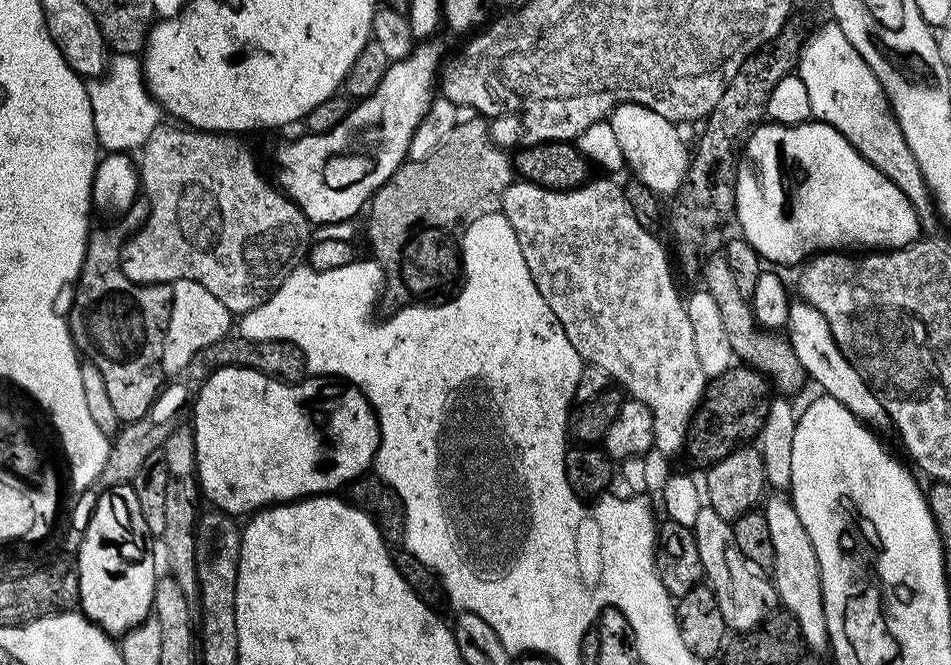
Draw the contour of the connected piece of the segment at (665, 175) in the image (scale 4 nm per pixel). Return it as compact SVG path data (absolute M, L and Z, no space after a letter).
M617 104L610 113L610 123L618 138L618 146L622 146L624 163L637 181L645 184L657 197L675 197L688 175L690 163L689 149L684 149L684 140L675 123L662 114L654 114L652 110L641 104Z

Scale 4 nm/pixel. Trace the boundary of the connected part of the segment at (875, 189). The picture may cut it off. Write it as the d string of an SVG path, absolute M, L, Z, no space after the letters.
M813 119L811 122L807 124L774 124L771 122L761 122L756 125L755 128L751 129L747 133L746 139L743 141L742 147L739 149L738 152L738 159L736 162L736 202L734 205L734 220L737 220L738 223L740 223L740 228L742 231L743 239L746 239L750 242L750 246L754 246L754 250L757 252L757 254L760 256L761 261L767 262L768 260L770 263L769 265L772 266L780 266L776 264L796 264L799 265L801 262L807 261L809 258L822 253L822 252L831 252L833 250L852 250L855 248L852 248L857 244L857 249L860 250L891 250L893 248L905 248L906 246L910 246L914 243L914 241L921 239L922 231L920 226L920 220L918 214L915 212L914 206L911 204L909 198L898 188L898 186L891 181L890 178L886 176L882 172L882 170L878 170L876 167L874 167L866 158L862 156L858 152L858 150L855 149L855 146L849 142L846 137L842 135L838 130L834 128L832 125L824 124L820 120Z

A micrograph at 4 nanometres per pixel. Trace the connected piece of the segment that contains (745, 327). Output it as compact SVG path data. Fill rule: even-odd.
M709 255L702 264L703 287L710 294L710 298L714 298L718 310L722 313L722 323L726 326L726 335L730 337L733 357L768 377L773 389L781 388L784 391L781 393L784 394L798 391L803 384L806 384L802 362L798 362L794 350L783 335L757 325L752 305L749 300L742 298L742 293L734 283L734 278L730 275L730 266L725 262L723 255L711 256Z

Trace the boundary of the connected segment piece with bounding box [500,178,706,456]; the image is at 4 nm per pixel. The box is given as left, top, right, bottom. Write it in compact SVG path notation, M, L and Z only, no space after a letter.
M596 178L589 179L588 183L584 184L580 188L571 188L568 192L555 192L549 188L539 188L536 184L529 184L527 182L521 183L519 186L513 186L505 190L504 197L500 203L500 208L502 209L502 215L508 219L510 226L514 230L514 234L518 238L518 246L522 246L522 258L526 258L526 266L530 270L530 274L534 278L534 286L538 286L538 294L542 294L542 298L546 298L546 302L550 306L550 310L558 318L558 322L562 326L562 330L566 330L566 338L570 338L570 342L574 346L574 350L578 350L581 360L584 361L585 365L593 364L596 367L600 367L605 371L605 374L609 376L631 399L637 400L645 404L649 410L652 412L652 417L654 418L654 448L658 453L661 452L664 456L672 456L676 451L683 449L685 447L688 438L688 426L692 423L692 418L696 414L696 409L700 407L701 400L704 399L704 385L706 383L706 377L704 371L702 370L701 363L698 362L698 350L694 350L694 329L690 327L690 314L688 313L687 303L682 299L680 300L680 292L676 289L676 284L672 281L672 268L673 265L670 263L670 256L664 253L664 248L660 245L660 236L647 232L647 230L642 227L638 222L638 218L634 218L634 210L630 210L630 202L624 196L624 189L618 183L615 184L615 179L604 178L608 180L596 180Z

